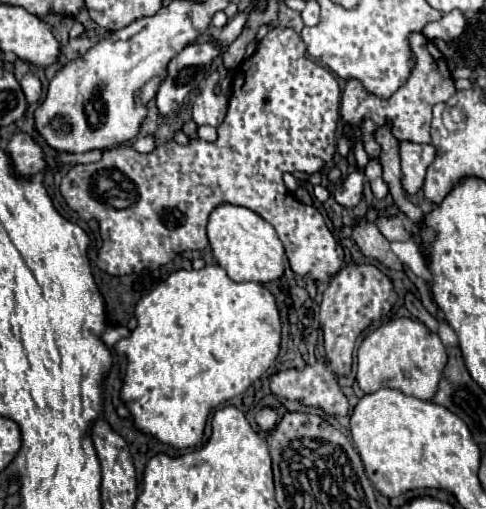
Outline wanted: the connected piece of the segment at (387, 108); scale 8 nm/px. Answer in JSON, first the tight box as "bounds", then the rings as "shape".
{"bounds":[340,33,456,199],"shape":[[[412,33],[408,37],[408,47],[410,47],[414,67],[412,67],[406,83],[396,93],[392,93],[392,97],[376,99],[376,95],[368,95],[368,91],[364,91],[364,85],[358,79],[346,81],[346,89],[342,91],[342,109],[340,109],[340,113],[342,113],[344,121],[348,121],[352,127],[356,127],[356,125],[362,127],[364,147],[366,147],[368,155],[376,159],[376,161],[370,161],[368,167],[366,167],[366,177],[370,179],[372,193],[376,195],[376,199],[384,199],[388,195],[388,185],[382,181],[382,167],[378,163],[380,145],[372,137],[374,129],[384,125],[384,123],[392,123],[392,133],[398,141],[408,139],[408,141],[414,141],[414,143],[430,143],[432,107],[436,103],[448,101],[456,93],[454,79],[450,75],[448,63],[442,57],[442,53],[438,49],[434,49],[434,43],[428,37],[424,37],[422,33]]]}

